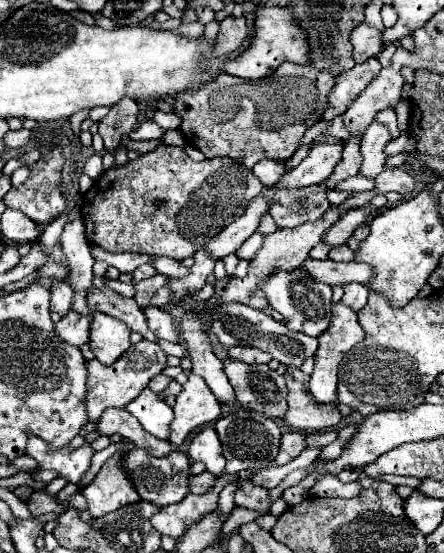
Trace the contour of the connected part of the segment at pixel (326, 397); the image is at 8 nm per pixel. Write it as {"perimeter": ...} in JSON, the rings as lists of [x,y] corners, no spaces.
{"perimeter":[[[337,302],[337,304],[333,304],[331,312],[333,312],[333,316],[331,316],[329,328],[317,338],[319,348],[315,352],[315,370],[313,370],[311,380],[309,380],[309,392],[319,404],[327,404],[327,402],[337,404],[337,370],[339,370],[339,362],[341,362],[343,354],[347,354],[357,342],[363,340],[363,328],[359,326],[357,312],[353,308],[347,308],[343,302]]]}

